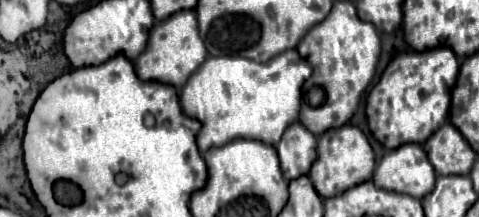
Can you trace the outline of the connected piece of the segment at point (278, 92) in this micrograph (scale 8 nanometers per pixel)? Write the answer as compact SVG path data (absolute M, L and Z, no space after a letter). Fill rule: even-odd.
M286 50L262 64L242 56L208 56L180 92L184 114L202 124L200 152L234 138L256 138L272 146L280 142L284 130L298 120L302 84L310 74L312 68L296 50Z

